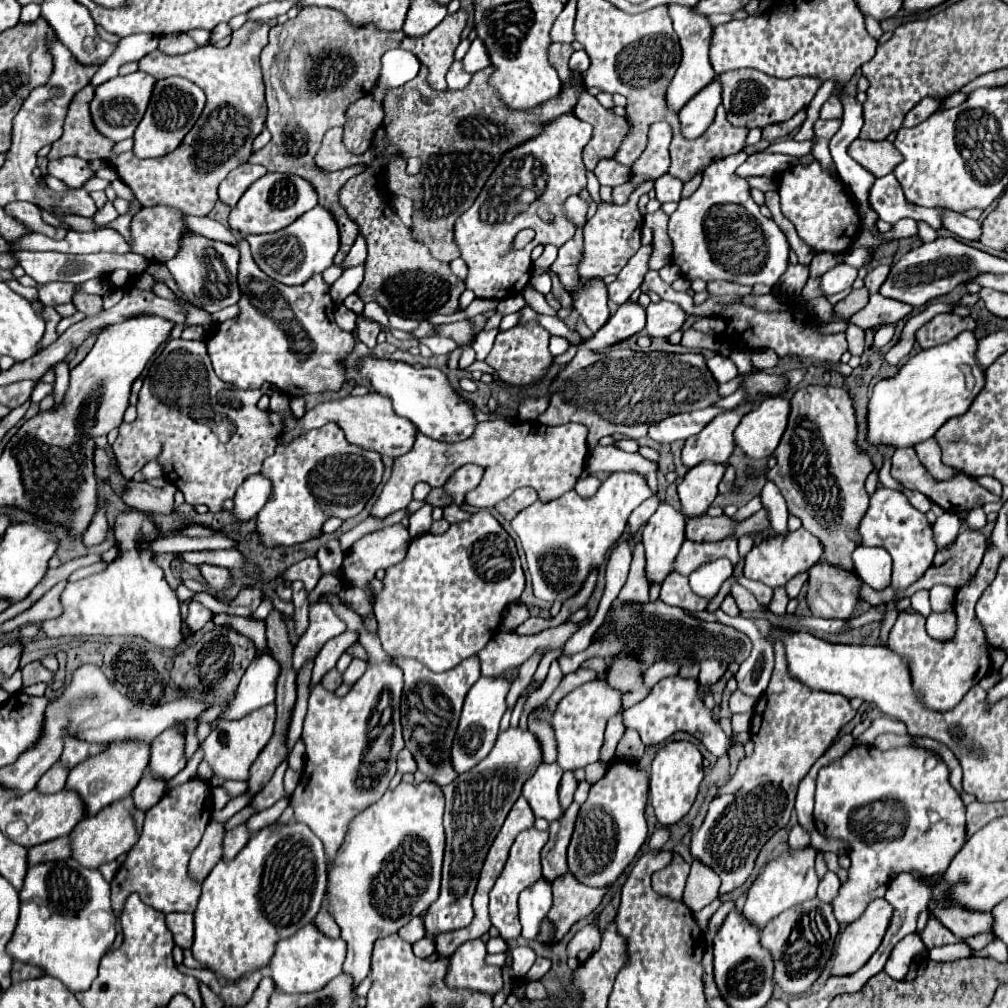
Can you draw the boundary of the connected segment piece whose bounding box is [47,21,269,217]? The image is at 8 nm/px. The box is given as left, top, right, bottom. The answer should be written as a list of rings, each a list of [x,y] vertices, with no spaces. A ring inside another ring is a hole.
[[[247,21],[241,29],[233,33],[231,43],[223,49],[205,45],[183,55],[167,55],[155,49],[139,61],[139,69],[153,75],[155,79],[177,75],[193,81],[207,95],[207,107],[203,109],[195,127],[173,153],[157,159],[137,159],[133,151],[115,155],[115,141],[101,135],[91,121],[89,103],[95,97],[95,89],[87,85],[75,95],[73,103],[69,105],[63,137],[51,145],[47,159],[55,161],[67,155],[81,157],[85,161],[101,159],[117,171],[119,179],[135,193],[141,205],[149,207],[163,203],[181,209],[185,215],[207,215],[217,203],[219,183],[235,167],[249,159],[253,139],[265,129],[267,103],[259,67],[259,53],[267,45],[267,31],[267,23]]]

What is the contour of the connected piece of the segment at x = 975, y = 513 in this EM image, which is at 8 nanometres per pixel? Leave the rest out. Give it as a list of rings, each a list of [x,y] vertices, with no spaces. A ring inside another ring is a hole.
[[[973,509],[973,511],[969,511],[965,523],[967,523],[971,529],[979,529],[979,527],[983,527],[983,525],[987,523],[987,515],[985,515],[983,509]]]

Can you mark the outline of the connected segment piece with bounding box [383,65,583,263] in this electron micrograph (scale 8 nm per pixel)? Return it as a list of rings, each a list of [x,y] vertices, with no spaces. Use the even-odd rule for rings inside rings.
[[[423,65],[415,79],[389,89],[383,100],[383,103],[397,103],[385,105],[383,127],[387,135],[393,135],[391,143],[401,151],[401,157],[393,159],[387,167],[387,187],[393,195],[413,199],[413,237],[425,243],[433,251],[433,257],[445,263],[451,263],[461,255],[453,239],[453,225],[457,217],[473,205],[485,181],[499,165],[503,153],[537,137],[541,133],[541,125],[573,111],[583,89],[581,73],[573,71],[571,85],[563,85],[559,97],[545,101],[537,109],[517,111],[509,109],[497,89],[489,85],[493,71],[493,67],[477,71],[471,83],[461,91],[435,91],[427,83],[427,67]],[[423,97],[429,97],[431,103],[423,103]],[[409,157],[423,159],[423,173],[413,177],[405,175]]]

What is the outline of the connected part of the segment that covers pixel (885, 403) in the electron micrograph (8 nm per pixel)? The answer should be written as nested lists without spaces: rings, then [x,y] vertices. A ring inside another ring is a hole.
[[[965,331],[949,343],[917,353],[893,379],[881,379],[869,399],[869,441],[875,445],[913,447],[913,443],[933,437],[951,417],[965,415],[985,385],[975,351],[977,337],[973,331]]]

